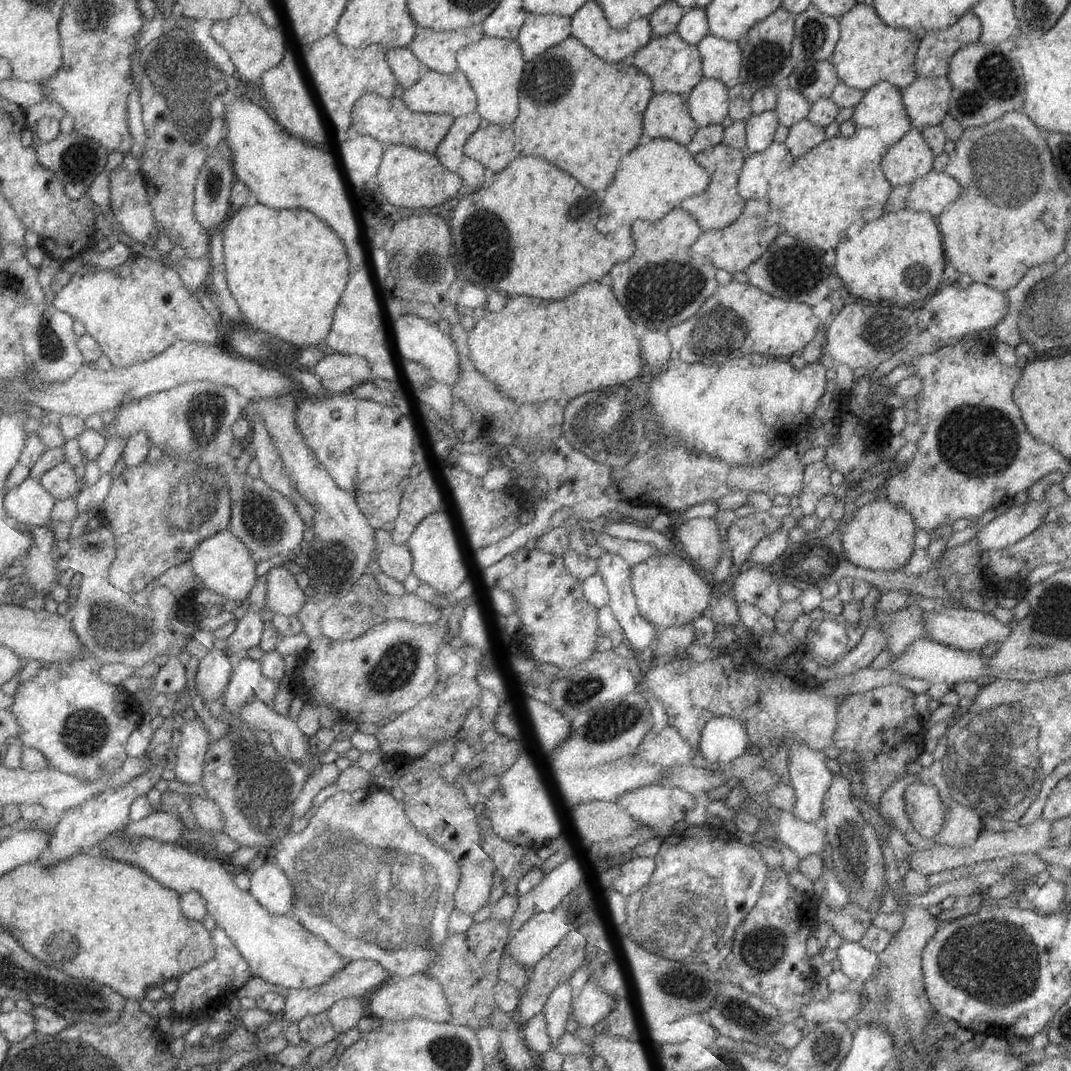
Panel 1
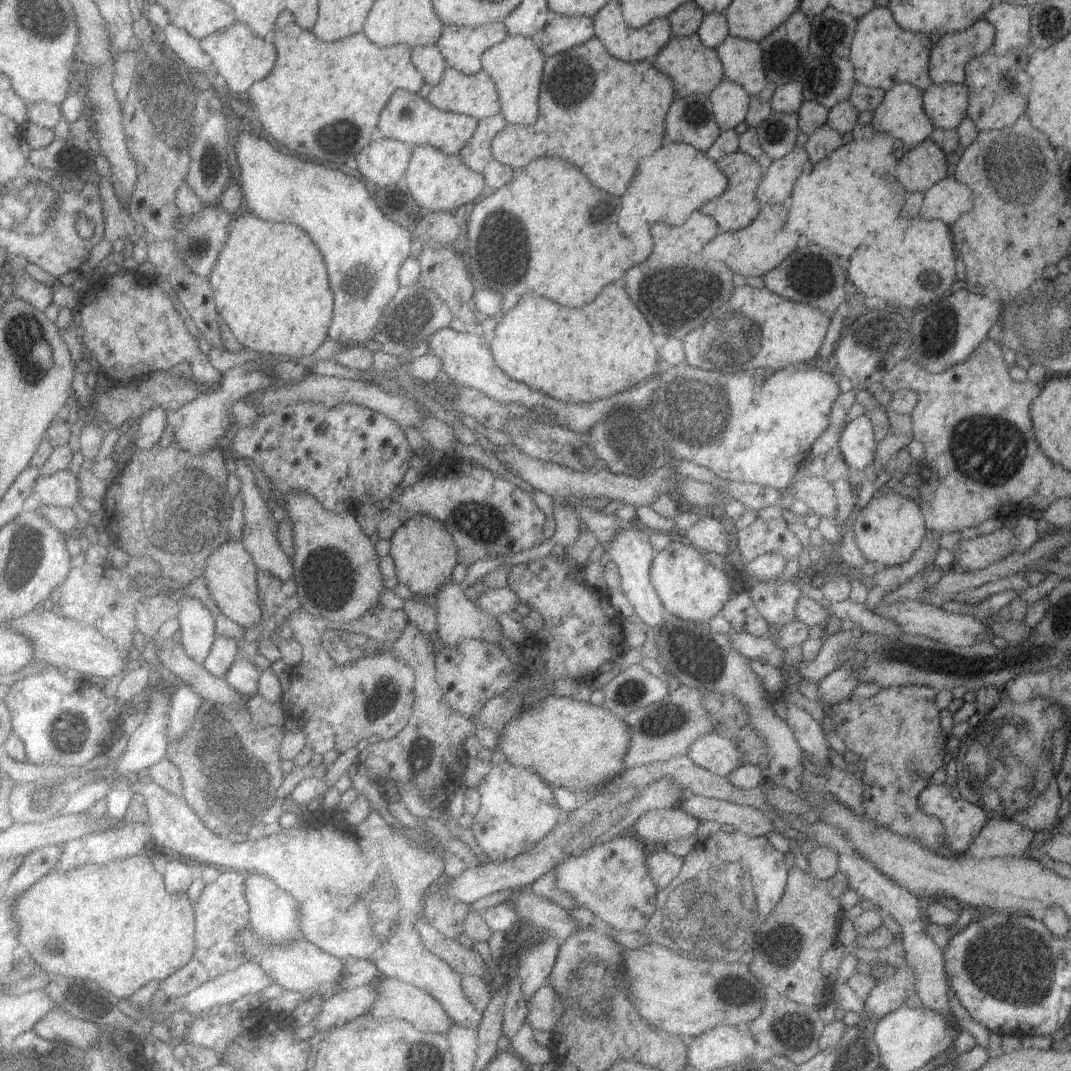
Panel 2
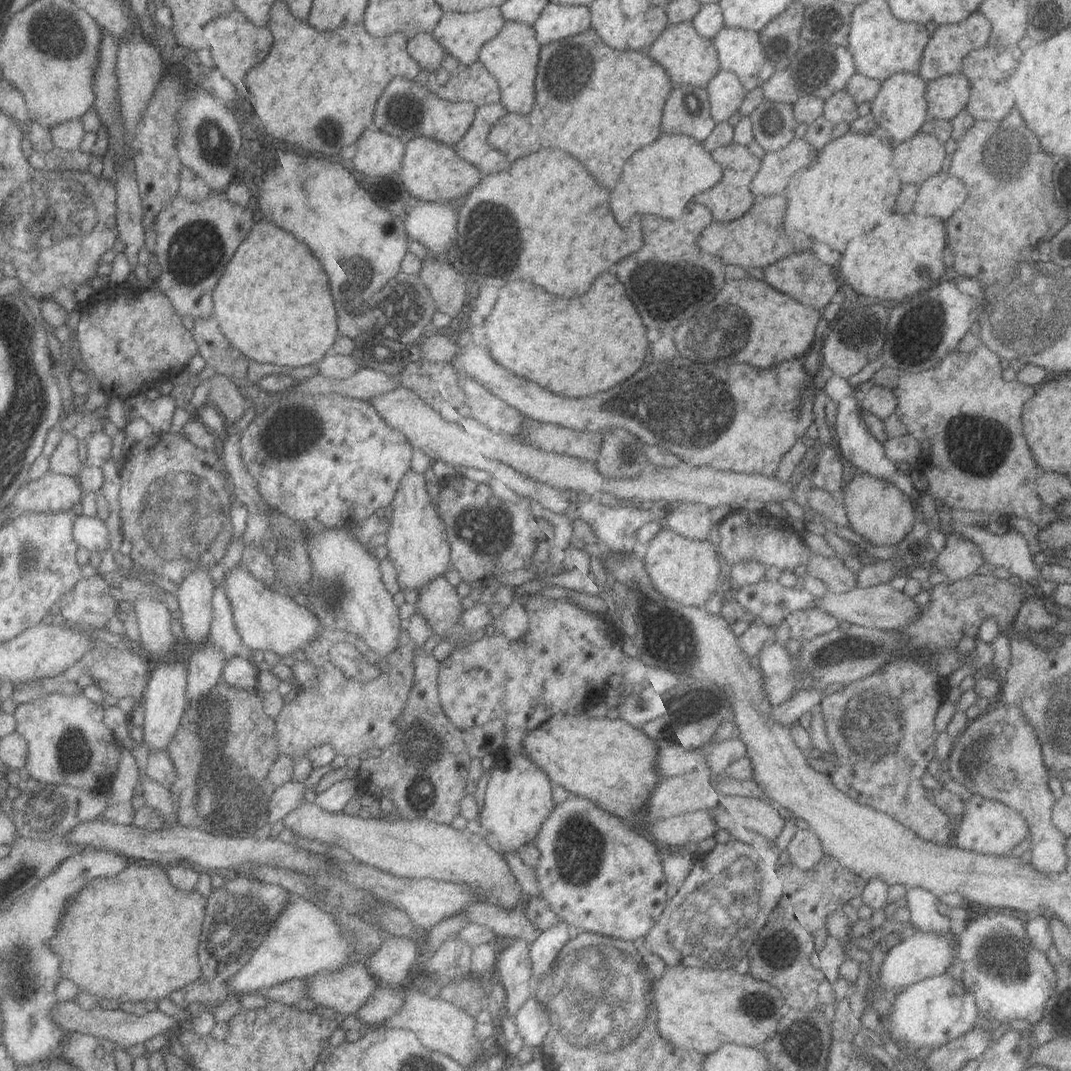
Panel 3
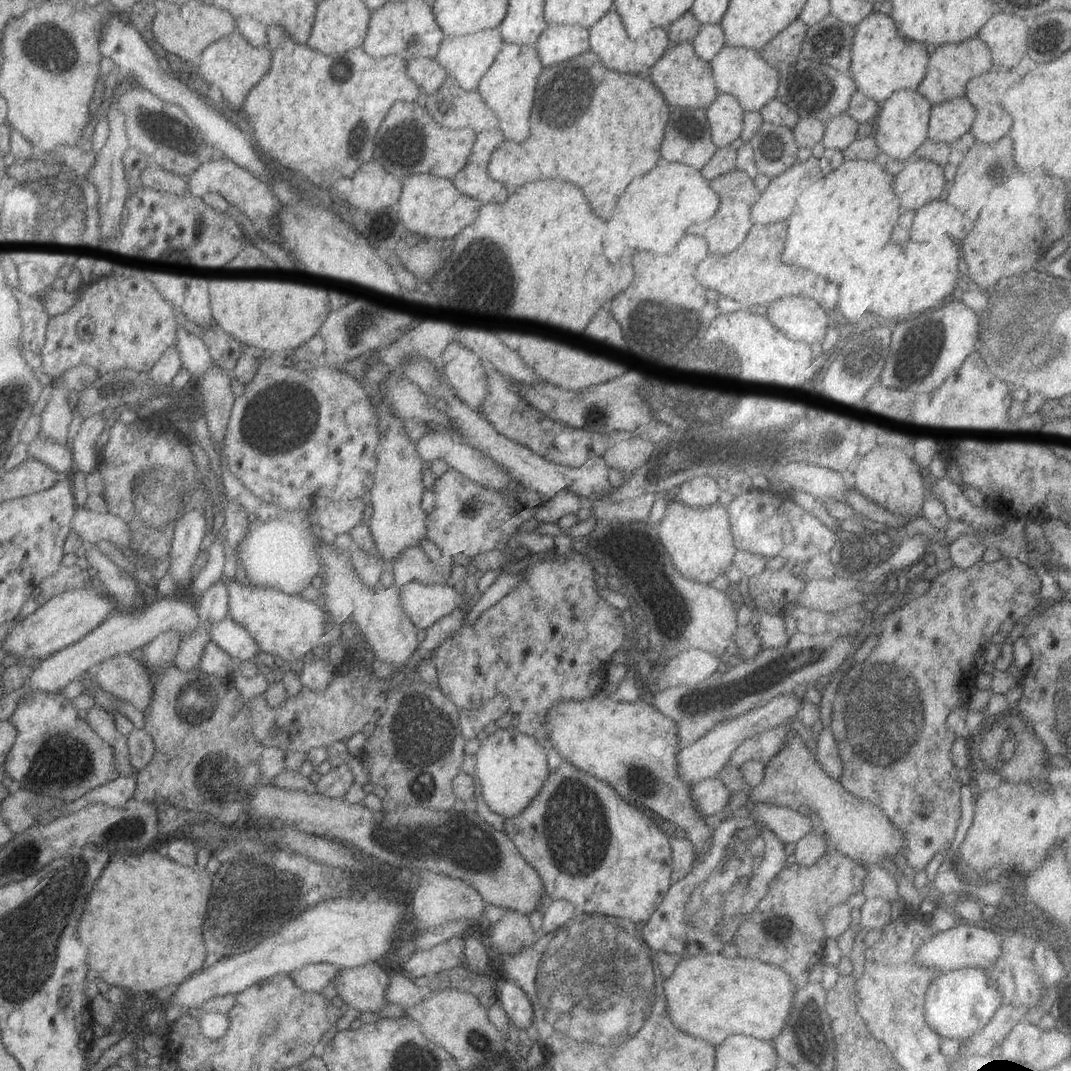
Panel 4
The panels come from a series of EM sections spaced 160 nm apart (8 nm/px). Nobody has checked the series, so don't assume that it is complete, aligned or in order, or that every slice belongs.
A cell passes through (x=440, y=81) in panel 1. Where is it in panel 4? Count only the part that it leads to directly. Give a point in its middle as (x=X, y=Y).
(x=451, y=106)

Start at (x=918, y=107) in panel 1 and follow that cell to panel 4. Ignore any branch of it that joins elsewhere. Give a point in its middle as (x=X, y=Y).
(x=950, y=120)

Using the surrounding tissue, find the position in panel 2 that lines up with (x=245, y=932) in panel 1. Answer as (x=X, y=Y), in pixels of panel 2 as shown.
(x=227, y=928)

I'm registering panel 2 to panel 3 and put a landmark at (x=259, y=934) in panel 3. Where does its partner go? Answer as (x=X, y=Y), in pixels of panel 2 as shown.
(x=253, y=926)

